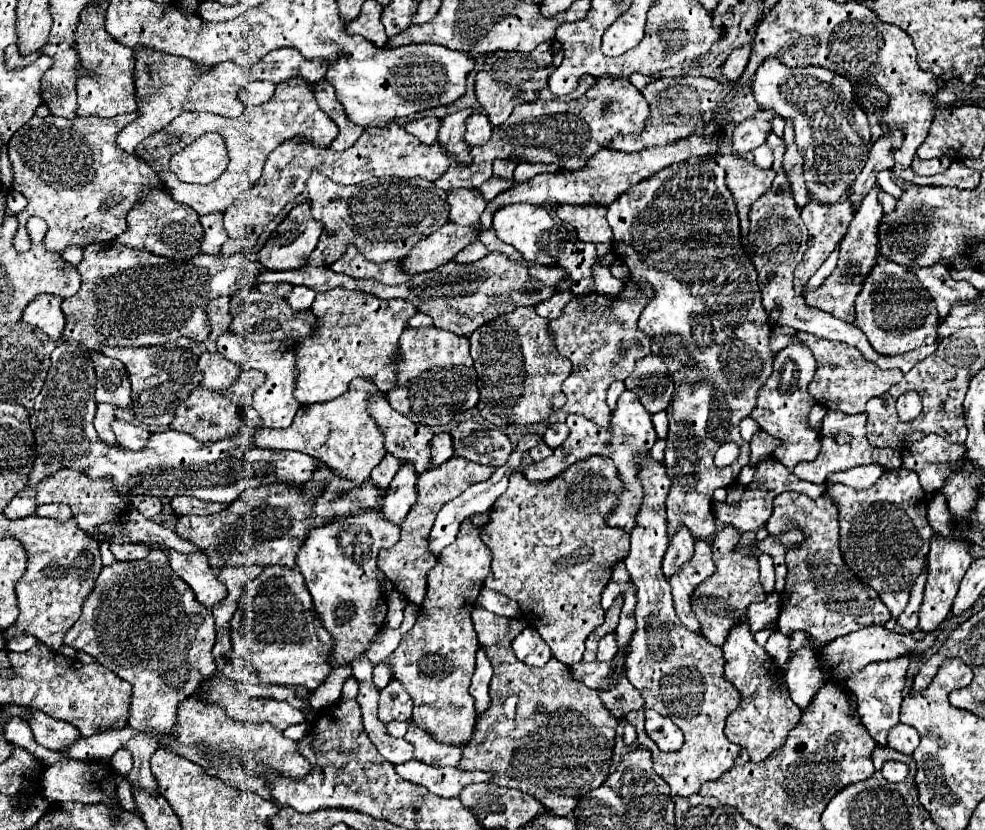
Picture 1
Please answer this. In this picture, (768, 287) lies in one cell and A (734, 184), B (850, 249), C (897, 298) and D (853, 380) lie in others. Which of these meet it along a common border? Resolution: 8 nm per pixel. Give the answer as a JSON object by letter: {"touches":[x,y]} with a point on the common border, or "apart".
{"A":{"touches":[759,199]},"B":{"touches":[825,311]},"C":{"touches":[887,355]},"D":{"touches":[852,346]}}

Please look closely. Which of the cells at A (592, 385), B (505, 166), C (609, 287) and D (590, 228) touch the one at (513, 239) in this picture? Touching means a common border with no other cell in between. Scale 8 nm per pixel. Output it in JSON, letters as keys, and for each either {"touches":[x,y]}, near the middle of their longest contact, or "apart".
{"A":{"touches":[583,293]},"B":"apart","C":{"touches":[593,276]},"D":{"touches":[560,221]}}

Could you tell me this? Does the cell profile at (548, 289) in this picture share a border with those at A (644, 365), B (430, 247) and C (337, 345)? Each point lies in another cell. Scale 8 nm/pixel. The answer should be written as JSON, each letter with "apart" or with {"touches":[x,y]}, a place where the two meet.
{"A":"apart","B":{"touches":[432,269]},"C":{"touches":[370,295]}}

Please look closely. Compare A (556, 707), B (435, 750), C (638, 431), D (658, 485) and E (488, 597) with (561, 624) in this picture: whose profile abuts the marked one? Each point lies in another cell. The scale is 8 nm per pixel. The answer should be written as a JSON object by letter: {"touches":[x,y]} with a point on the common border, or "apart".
{"A":{"touches":[560,661]},"B":"apart","C":{"touches":[579,463]},"D":{"touches":[629,547]},"E":{"touches":[505,596]}}

